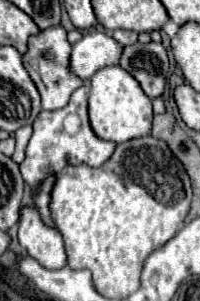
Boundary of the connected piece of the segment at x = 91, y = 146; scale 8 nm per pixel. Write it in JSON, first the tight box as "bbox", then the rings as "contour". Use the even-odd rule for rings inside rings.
{"bbox":[20,84,116,190],"contour":[[[82,84],[70,98],[70,102],[54,112],[40,112],[34,120],[34,134],[26,146],[26,158],[20,164],[24,182],[34,190],[50,172],[60,172],[66,164],[102,166],[114,152],[116,144],[100,140],[88,122],[88,84]]]}

